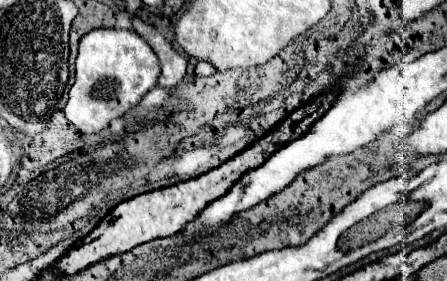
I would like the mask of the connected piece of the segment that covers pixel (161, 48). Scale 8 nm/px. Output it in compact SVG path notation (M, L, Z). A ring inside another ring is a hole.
M134 18L134 30L152 46L152 50L160 58L160 64L162 64L162 76L158 80L160 86L168 86L168 88L176 86L186 76L188 60L182 54L178 54L170 46L170 42L166 42L164 34L158 28L142 22L140 18Z

